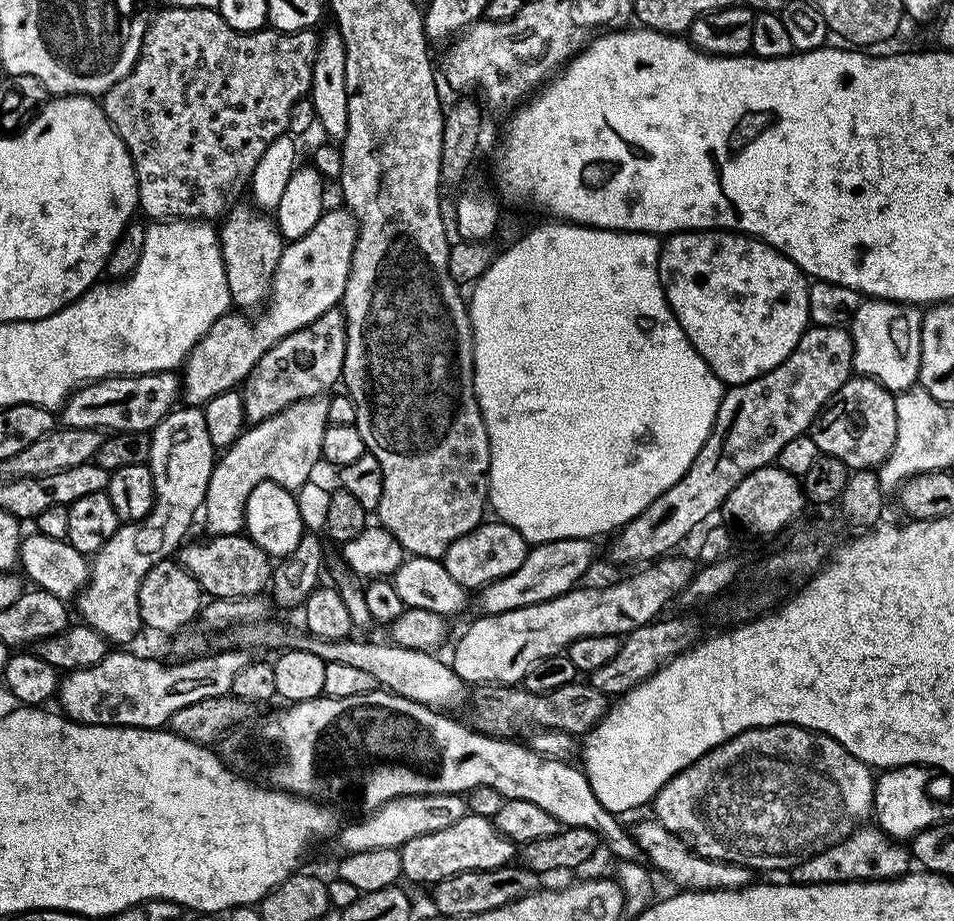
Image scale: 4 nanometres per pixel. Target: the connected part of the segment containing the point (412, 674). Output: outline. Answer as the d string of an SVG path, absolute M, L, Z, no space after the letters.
M305 635L302 648L316 654L318 658L330 662L342 662L346 666L355 666L358 670L366 670L371 674L381 689L396 692L402 698L410 698L414 702L437 710L452 710L455 704L465 703L466 685L458 678L455 667L451 663L443 664L439 655L422 650L406 650L391 642L371 644L368 640L323 640L317 636Z

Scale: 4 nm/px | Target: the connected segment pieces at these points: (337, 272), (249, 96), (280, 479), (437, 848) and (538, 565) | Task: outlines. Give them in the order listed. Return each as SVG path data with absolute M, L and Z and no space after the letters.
M337 206L333 212L331 209L321 214L310 234L285 243L261 316L251 320L248 314L226 314L192 348L182 365L183 403L203 406L216 395L243 385L255 364L276 343L337 307L344 299L356 233L356 219Z
M161 7L148 24L134 66L117 84L110 86L102 96L106 118L114 126L118 138L122 138L126 150L132 156L139 211L141 213L145 212L149 216L147 219L152 222L167 222L170 220L212 222L215 221L215 216L217 218L223 217L230 207L228 199L235 192L244 192L249 187L249 180L252 179L255 166L270 142L288 132L291 108L297 100L303 100L309 95L312 87L312 71L314 70L317 43L317 33L312 30L302 32L277 32L275 30L239 32L231 28L215 8Z
M325 395L300 399L276 415L268 417L258 423L253 423L247 430L242 431L232 445L223 449L224 456L215 461L210 474L210 486L206 490L202 520L208 523L208 532L213 536L222 534L234 534L244 527L244 515L246 514L246 498L250 498L250 490L262 482L269 480L278 486L289 490L297 490L308 482L310 468L314 462L322 457L322 434L328 428L329 399Z
M471 814L458 818L458 822L454 822L454 826L446 826L446 830L434 830L434 834L418 834L418 838L410 838L410 842L403 844L399 850L401 877L427 886L434 886L442 878L450 878L466 870L503 868L513 863L518 852L517 845L507 840L489 817Z
M583 536L531 545L526 554L526 562L522 562L522 566L518 566L514 574L506 574L502 578L492 580L479 589L479 611L486 616L497 616L566 594L571 588L577 587L583 581L580 579L591 570L592 563L596 560L596 544L595 539Z

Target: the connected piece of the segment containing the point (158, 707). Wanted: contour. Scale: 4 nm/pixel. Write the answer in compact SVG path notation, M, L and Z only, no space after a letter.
M132 650L109 651L102 662L67 673L58 689L63 715L78 724L163 729L171 716L184 706L206 698L229 695L238 670L242 670L250 659L247 651L231 650L172 662L176 664L163 664L160 660L147 660L128 651Z

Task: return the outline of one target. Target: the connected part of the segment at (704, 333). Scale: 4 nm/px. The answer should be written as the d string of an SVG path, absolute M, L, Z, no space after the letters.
M693 230L690 232L673 232L661 243L660 261L658 262L658 274L660 275L660 284L664 288L664 296L668 299L672 312L678 318L686 338L702 354L702 358L710 366L710 370L720 379L720 383L725 386L735 386L745 384L770 370L777 368L798 346L802 334L809 327L808 319L808 285L803 272L798 265L790 262L777 248L772 248L765 244L763 240L758 240L754 236L745 236L735 230Z

